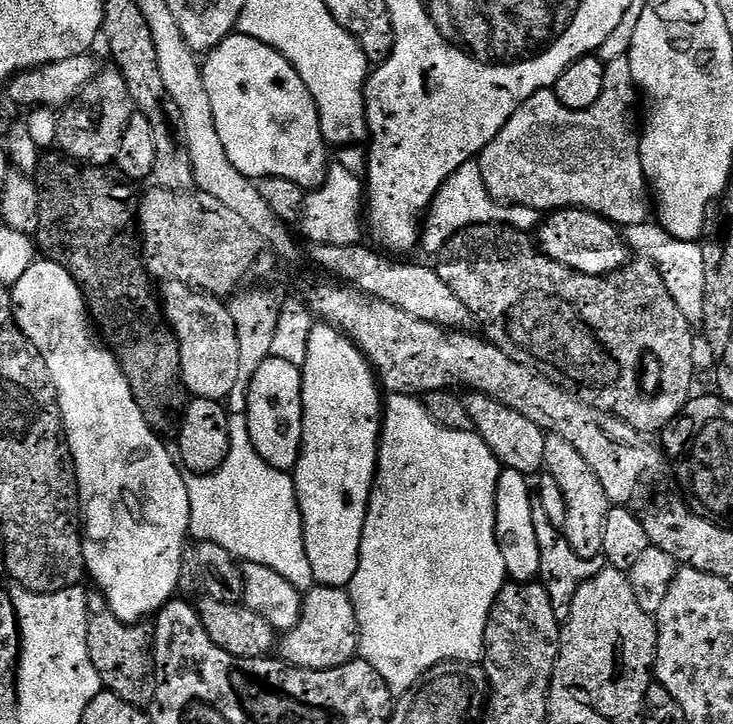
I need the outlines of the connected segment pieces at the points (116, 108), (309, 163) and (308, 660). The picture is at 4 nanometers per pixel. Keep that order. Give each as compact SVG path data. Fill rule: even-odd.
M105 67L91 84L82 89L78 99L72 101L59 113L56 144L70 159L77 160L77 165L94 168L107 168L115 165L118 150L122 146L122 134L130 122L133 111L130 90L126 90L126 78L122 78L122 74L116 71L115 67Z
M233 34L212 49L202 67L206 94L210 94L210 106L214 106L218 138L222 138L222 146L226 146L226 158L238 166L241 174L253 178L281 176L305 190L315 190L324 183L330 163L330 148L324 142L316 103L310 90L306 90L306 82L298 78L298 70L282 58L278 49L258 42L258 38Z
M313 586L309 592L303 593L304 611L300 613L298 626L283 633L278 644L278 656L286 664L296 668L322 670L323 668L337 668L357 659L360 650L360 627L356 611L352 605L352 598L343 588L322 588Z

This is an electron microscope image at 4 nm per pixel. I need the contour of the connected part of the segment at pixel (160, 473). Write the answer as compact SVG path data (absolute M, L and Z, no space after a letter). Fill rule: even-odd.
M37 259L35 264L18 278L16 284L11 285L12 305L16 315L16 324L24 331L26 338L42 354L46 366L50 370L50 378L53 386L56 387L56 397L60 403L60 413L64 423L64 437L68 440L68 448L72 451L72 460L76 463L76 485L80 487L80 507L82 509L82 531L84 534L84 566L89 577L96 579L95 587L104 595L104 601L116 617L127 624L139 624L155 617L156 613L177 595L180 586L180 571L182 562L186 555L184 543L190 540L188 527L190 526L190 494L186 490L184 481L185 473L181 465L177 463L168 453L168 448L163 439L156 435L154 430L142 418L142 410L138 410L138 402L134 402L134 394L130 390L130 382L126 382L126 374L118 366L118 362L112 357L111 352L98 339L94 331L94 325L90 319L88 306L84 302L84 295L80 292L79 286L74 282L72 275L60 264L50 259Z

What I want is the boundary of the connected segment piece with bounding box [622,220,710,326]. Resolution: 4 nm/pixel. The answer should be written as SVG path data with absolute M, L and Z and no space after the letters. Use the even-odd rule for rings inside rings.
M655 221L627 225L622 232L629 251L639 259L649 260L663 276L666 288L682 316L693 326L703 323L708 258L697 241L675 239Z

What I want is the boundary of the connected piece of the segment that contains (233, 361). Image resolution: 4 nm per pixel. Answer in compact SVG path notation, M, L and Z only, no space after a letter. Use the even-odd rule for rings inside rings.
M167 282L162 288L162 307L180 347L180 373L193 397L227 401L234 382L238 382L238 330L228 313L227 303L182 282Z

